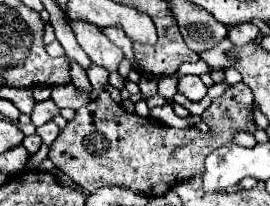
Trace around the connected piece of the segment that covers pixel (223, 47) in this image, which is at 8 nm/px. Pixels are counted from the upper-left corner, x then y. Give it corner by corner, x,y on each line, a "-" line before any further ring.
225,39
225,41
221,41
219,45
215,45
215,49
207,49
207,51
203,51
203,53
199,53
199,57
205,61
205,63
209,63
211,67
217,67
217,69
227,69
233,61
229,61
227,57
227,53
231,51
231,43
229,43
229,39

